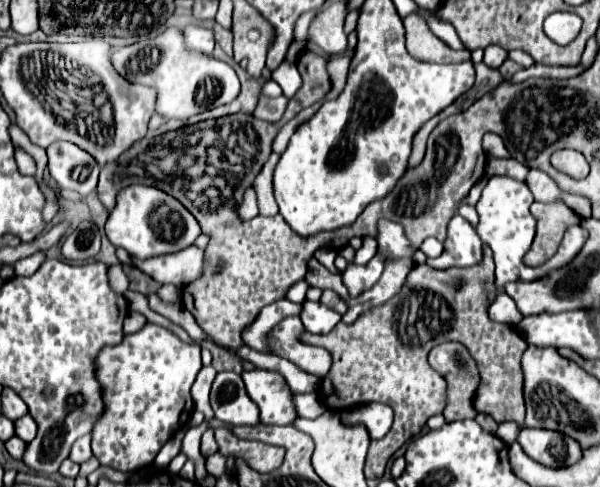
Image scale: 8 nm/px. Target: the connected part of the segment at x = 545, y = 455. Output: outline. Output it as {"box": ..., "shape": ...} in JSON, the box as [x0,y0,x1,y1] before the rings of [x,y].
{"box":[518,428,580,466],"shape":[[[524,428],[518,434],[522,450],[544,466],[570,466],[580,460],[580,444],[560,432],[546,428]]]}

